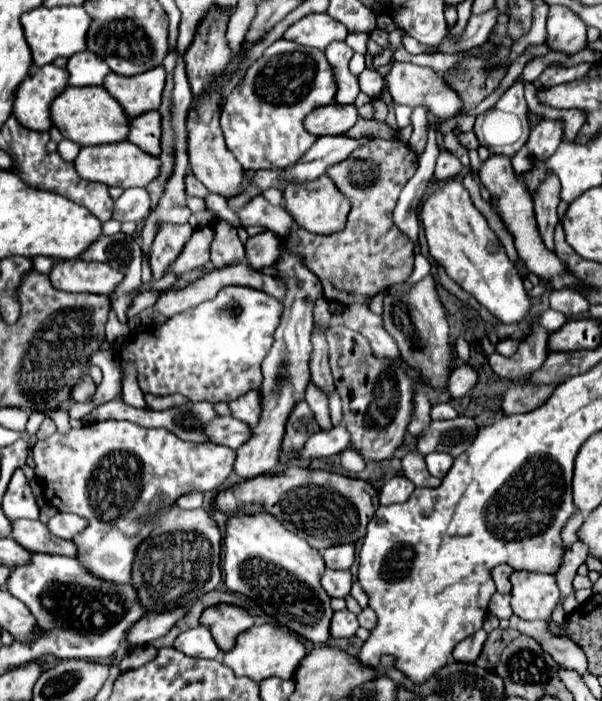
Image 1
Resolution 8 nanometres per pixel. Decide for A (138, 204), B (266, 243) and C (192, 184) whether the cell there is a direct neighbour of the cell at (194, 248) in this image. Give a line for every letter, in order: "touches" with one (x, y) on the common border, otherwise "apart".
A: apart
B: apart
C: apart

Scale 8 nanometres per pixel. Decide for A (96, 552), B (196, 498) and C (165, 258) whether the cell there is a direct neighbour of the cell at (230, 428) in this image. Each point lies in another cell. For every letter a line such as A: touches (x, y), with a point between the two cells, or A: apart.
A: touches (223, 445)
B: apart
C: apart

